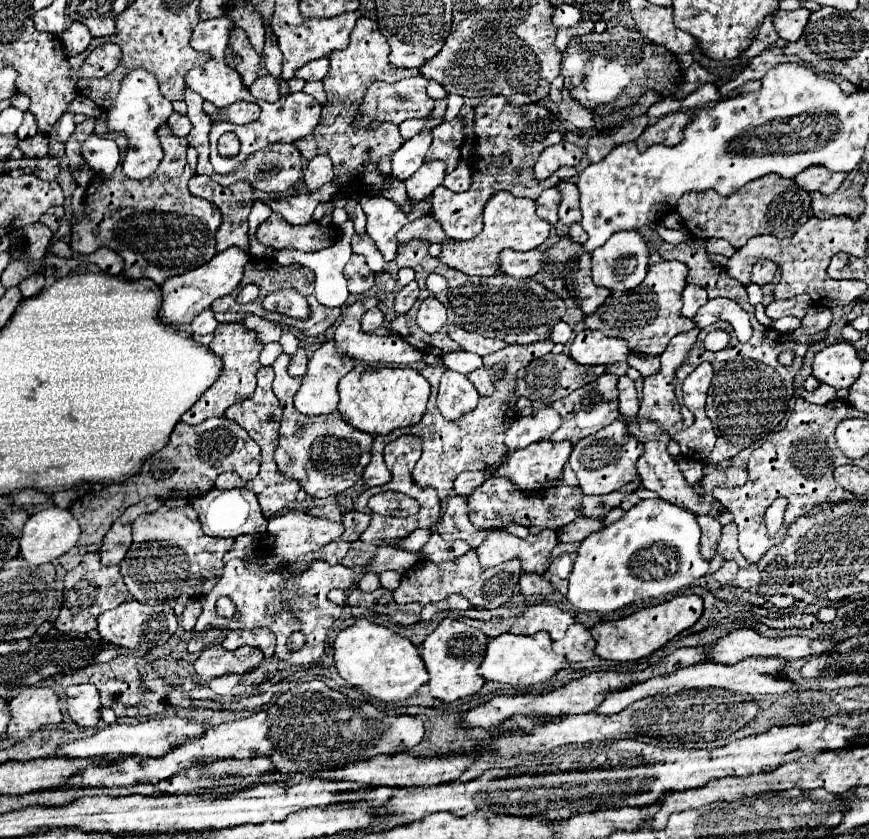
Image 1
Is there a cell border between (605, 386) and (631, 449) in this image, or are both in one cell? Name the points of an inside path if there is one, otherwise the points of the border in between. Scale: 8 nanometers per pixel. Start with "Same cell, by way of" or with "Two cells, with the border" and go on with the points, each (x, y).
Two cells, with the border (572, 445), (606, 428), (611, 422), (623, 419)

